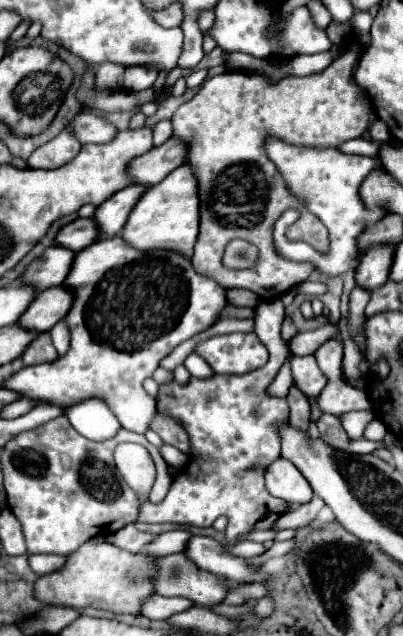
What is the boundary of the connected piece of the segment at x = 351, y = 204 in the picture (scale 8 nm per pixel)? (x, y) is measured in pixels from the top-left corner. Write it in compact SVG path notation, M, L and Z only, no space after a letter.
M267 138L265 150L267 150L267 156L277 164L279 172L283 174L289 192L327 226L329 238L331 238L331 250L327 254L327 262L325 262L325 254L319 254L307 242L289 242L285 238L285 230L301 216L297 208L289 208L279 216L275 224L275 232L273 232L275 248L283 258L291 262L309 262L325 276L343 276L361 258L361 250L357 242L359 234L363 234L365 228L377 224L381 218L387 216L385 208L365 208L365 202L359 196L361 180L365 180L365 176L369 176L369 172L377 168L381 160L367 158L367 156L349 156L349 154L343 154L339 148L293 146L293 144L285 144L285 140L279 140L279 138Z

